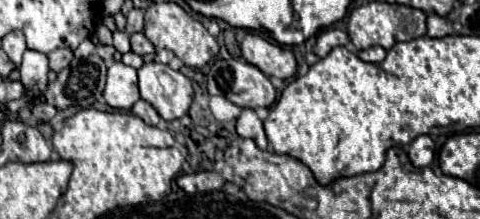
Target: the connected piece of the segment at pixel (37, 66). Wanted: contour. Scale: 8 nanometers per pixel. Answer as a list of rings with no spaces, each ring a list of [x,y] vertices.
[[[27,49],[23,55],[19,73],[21,73],[19,81],[25,85],[27,91],[35,91],[35,89],[43,91],[47,87],[47,73],[49,73],[47,55]]]

